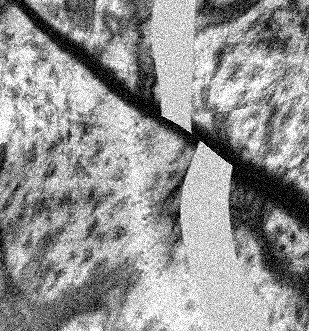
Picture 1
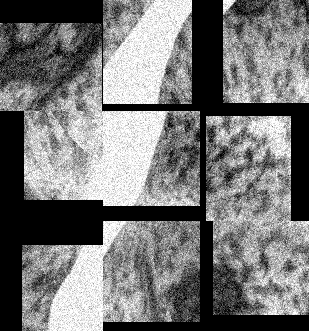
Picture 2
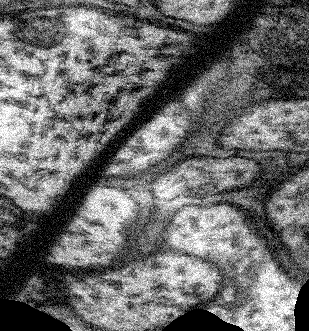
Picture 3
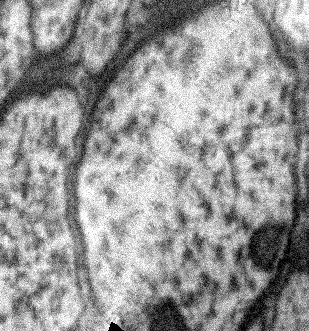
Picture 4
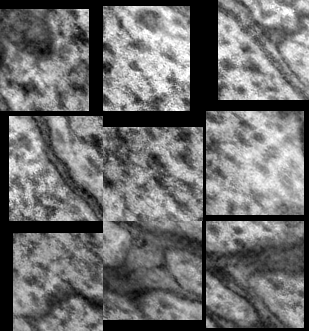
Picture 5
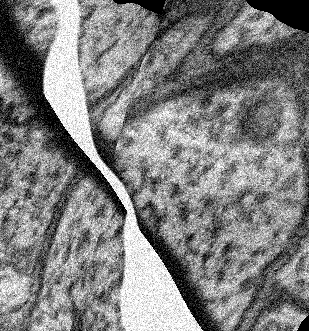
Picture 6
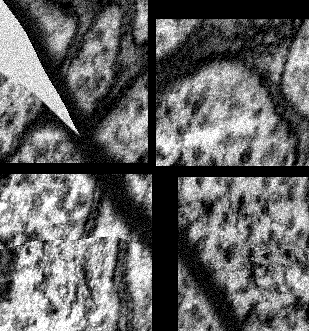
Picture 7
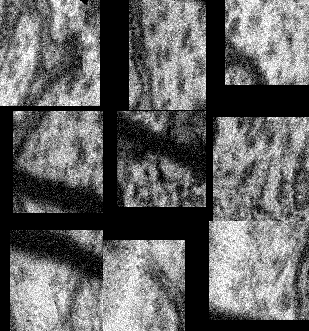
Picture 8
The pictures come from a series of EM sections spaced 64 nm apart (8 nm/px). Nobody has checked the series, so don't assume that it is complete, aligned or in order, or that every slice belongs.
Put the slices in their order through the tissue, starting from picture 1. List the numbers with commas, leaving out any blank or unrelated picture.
1, 8, 6, 2, 5, 7, 4, 3

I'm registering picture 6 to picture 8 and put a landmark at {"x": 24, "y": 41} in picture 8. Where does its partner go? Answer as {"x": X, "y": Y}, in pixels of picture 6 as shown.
{"x": 177, "y": 36}

